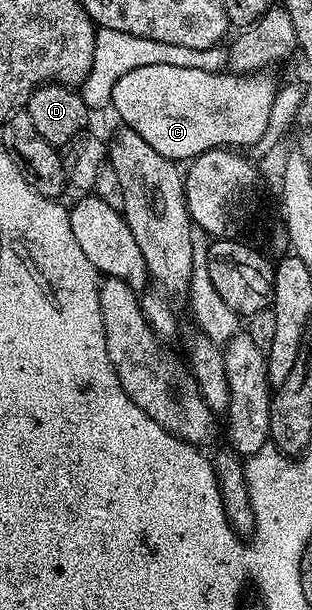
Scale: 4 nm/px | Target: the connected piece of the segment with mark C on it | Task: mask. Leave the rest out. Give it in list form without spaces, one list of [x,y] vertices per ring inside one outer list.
[[[144,65],[132,69],[132,73],[124,73],[124,77],[120,77],[120,81],[116,81],[116,85],[112,89],[112,97],[110,102],[113,110],[118,110],[122,117],[122,123],[132,128],[136,133],[140,133],[140,137],[144,137],[144,141],[148,141],[150,145],[158,153],[175,161],[191,161],[198,155],[204,154],[208,150],[214,148],[244,149],[242,147],[251,148],[255,143],[260,141],[264,133],[271,125],[271,115],[273,113],[273,99],[276,90],[276,82],[270,73],[223,73],[222,71],[205,71],[204,69],[180,69],[180,65]]]

